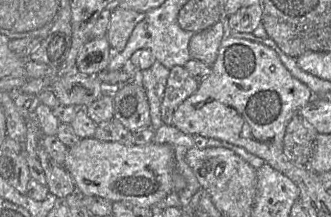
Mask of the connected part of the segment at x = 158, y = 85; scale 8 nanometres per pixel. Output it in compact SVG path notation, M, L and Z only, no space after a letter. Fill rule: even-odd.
M156 62L140 73L140 82L143 85L150 109L151 127L158 129L163 121L161 119L160 105L163 99L170 69Z

